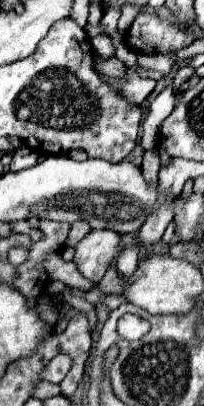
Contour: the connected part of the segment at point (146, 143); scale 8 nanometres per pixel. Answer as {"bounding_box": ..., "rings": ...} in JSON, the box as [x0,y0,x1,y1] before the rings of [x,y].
{"bounding_box":[140,86,176,150],"rings":[[[166,86],[150,104],[150,110],[148,114],[144,116],[144,124],[142,124],[142,140],[140,140],[140,146],[144,150],[150,150],[150,148],[156,148],[156,138],[158,138],[158,126],[160,122],[172,112],[172,102],[174,102],[174,96],[176,96],[176,88],[174,86]]]}

